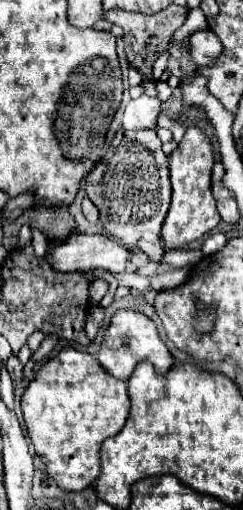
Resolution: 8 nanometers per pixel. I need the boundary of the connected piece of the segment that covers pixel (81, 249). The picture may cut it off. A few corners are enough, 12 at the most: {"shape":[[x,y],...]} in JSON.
{"shape":[[72,234],[46,252],[58,272],[118,274],[130,252],[102,234]]}

